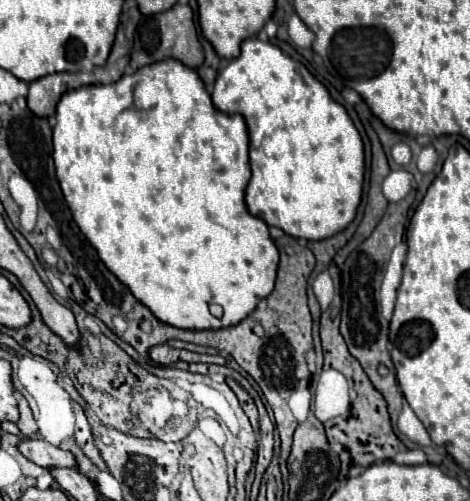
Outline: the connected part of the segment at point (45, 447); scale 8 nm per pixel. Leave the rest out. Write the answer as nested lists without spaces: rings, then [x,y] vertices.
[[[23,440],[19,450],[35,464],[43,468],[77,468],[77,460],[71,452],[61,450],[45,440]]]

